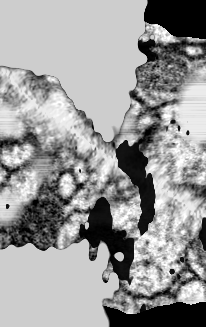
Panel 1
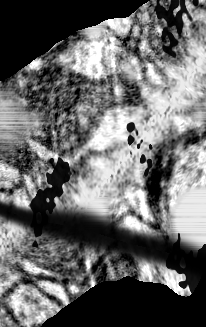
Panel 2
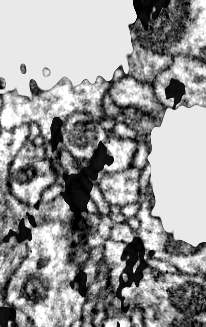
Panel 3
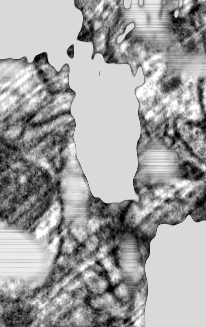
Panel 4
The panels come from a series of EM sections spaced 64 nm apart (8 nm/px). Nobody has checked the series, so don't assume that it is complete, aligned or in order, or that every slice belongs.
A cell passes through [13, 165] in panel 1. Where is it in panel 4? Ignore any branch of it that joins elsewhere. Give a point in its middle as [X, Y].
[57, 103]

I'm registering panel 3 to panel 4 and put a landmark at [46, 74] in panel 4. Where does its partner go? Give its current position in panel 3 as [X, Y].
[163, 69]

